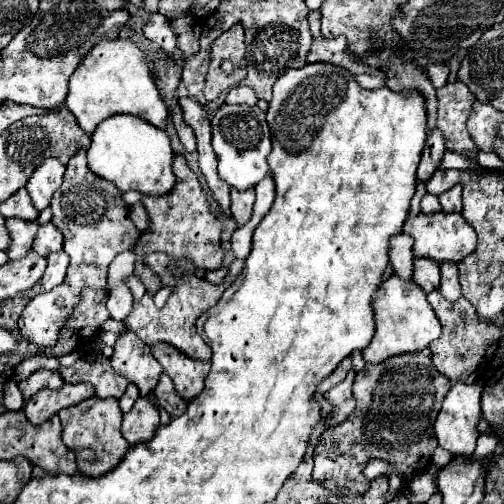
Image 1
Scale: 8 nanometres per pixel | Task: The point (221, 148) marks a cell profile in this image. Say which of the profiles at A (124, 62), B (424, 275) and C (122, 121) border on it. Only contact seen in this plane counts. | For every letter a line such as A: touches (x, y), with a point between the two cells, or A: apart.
A: apart
B: apart
C: apart

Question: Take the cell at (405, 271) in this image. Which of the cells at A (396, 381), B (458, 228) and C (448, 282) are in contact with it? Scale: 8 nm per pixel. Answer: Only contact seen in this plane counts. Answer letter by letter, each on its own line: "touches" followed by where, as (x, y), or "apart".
A: apart
B: touches (412, 242)
C: apart

